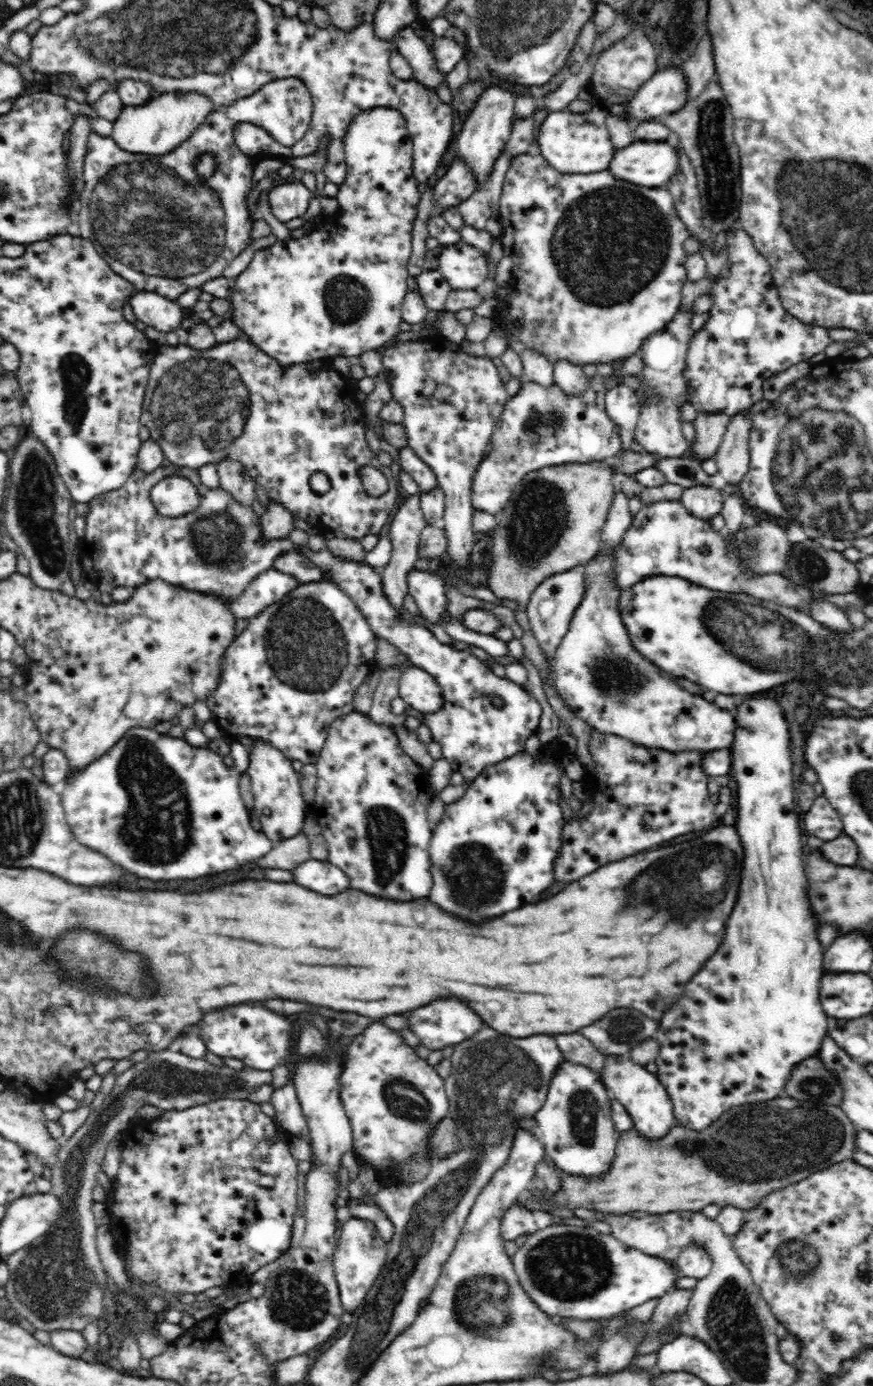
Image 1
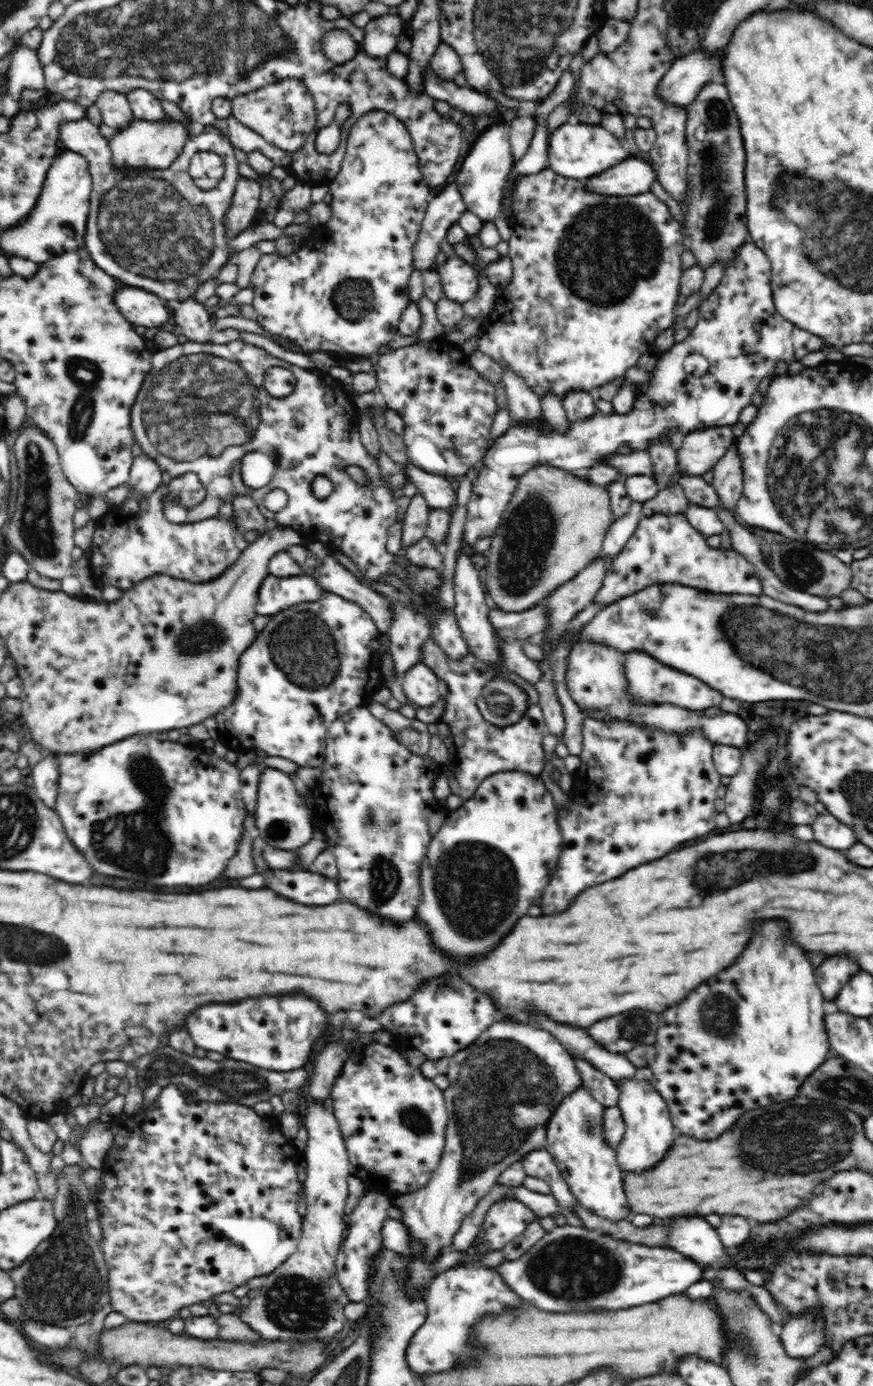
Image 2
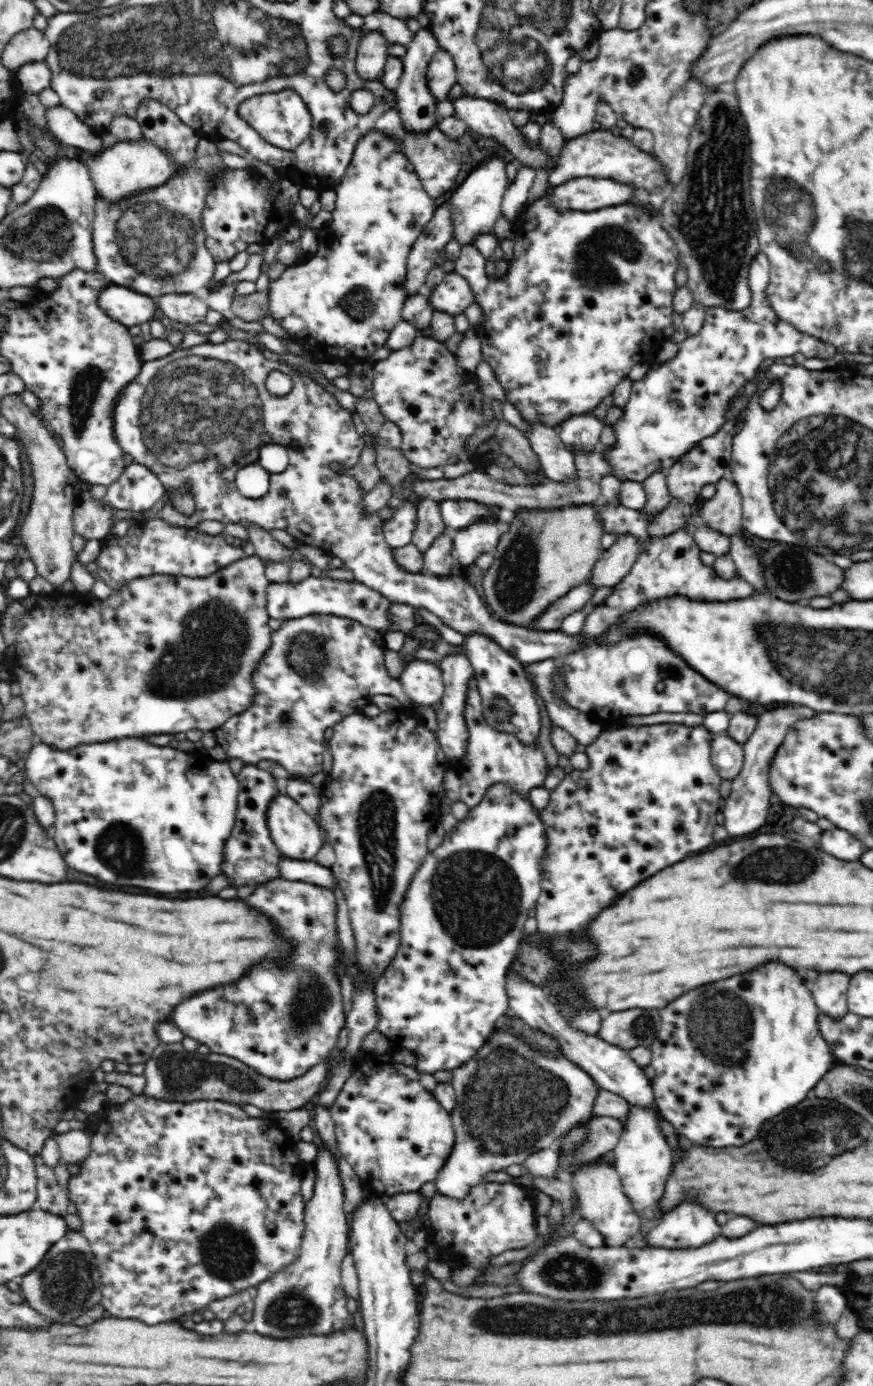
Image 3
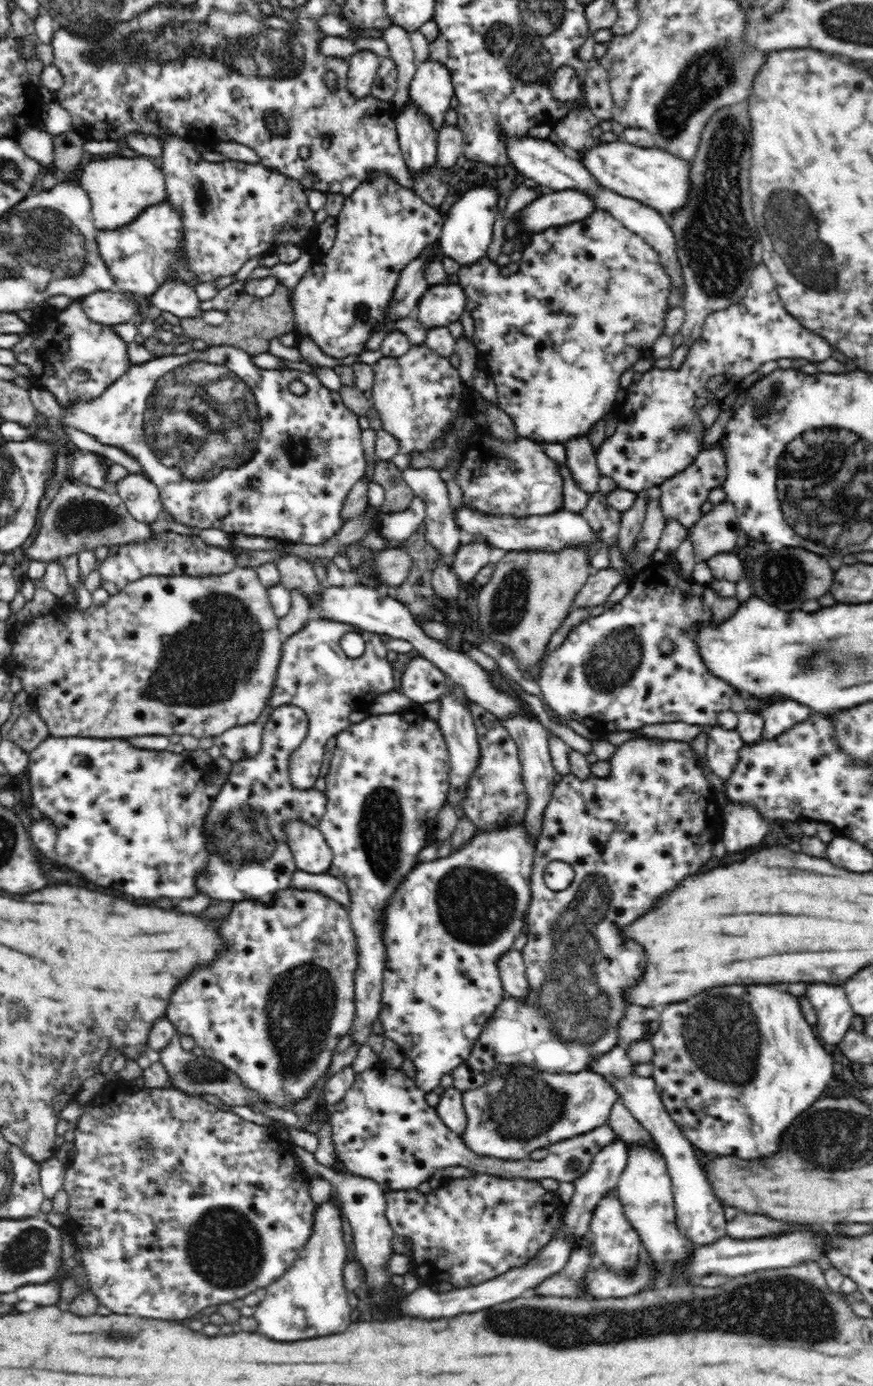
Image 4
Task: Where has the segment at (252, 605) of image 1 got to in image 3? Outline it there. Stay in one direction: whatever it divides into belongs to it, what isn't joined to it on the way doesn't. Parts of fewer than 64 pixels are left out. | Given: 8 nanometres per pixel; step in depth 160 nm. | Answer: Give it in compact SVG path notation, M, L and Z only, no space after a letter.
M308 576L298 584L291 582L270 582L267 588L266 611L270 618L290 620L308 614L334 614L342 618L355 620L360 624L382 632L391 630L388 610L392 601L380 594L377 590L368 588L361 582L344 581L330 577Z

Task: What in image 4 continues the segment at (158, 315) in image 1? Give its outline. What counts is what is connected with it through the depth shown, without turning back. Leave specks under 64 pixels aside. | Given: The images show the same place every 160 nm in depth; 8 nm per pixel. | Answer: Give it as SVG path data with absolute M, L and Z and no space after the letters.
M97 291L82 299L82 310L92 322L110 325L130 322L139 312L138 302L130 294Z

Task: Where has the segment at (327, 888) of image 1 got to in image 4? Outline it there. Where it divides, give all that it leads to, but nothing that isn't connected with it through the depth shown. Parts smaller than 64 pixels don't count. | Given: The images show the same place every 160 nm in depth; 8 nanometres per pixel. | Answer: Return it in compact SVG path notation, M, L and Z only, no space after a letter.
M292 886L278 890L270 903L260 903L256 900L236 902L232 906L232 912L228 916L224 916L220 922L220 936L224 938L228 948L224 948L216 956L216 960L210 962L208 966L200 966L200 968L192 970L180 982L180 986L176 986L170 1004L167 1006L166 1016L174 1023L179 1034L186 1034L194 1038L195 1044L204 1050L204 1054L208 1058L221 1062L227 1070L235 1072L242 1084L259 1096L259 1100L270 1102L271 1107L291 1110L294 1102L306 1098L310 1094L310 1090L316 1086L316 1082L320 1080L320 1076L326 1074L336 1052L336 1044L340 1042L342 1036L350 1033L352 1022L354 1022L354 1012L356 1012L354 972L358 968L358 945L356 945L356 935L352 930L348 911L342 904L335 902L333 898L325 894L312 890L298 890Z

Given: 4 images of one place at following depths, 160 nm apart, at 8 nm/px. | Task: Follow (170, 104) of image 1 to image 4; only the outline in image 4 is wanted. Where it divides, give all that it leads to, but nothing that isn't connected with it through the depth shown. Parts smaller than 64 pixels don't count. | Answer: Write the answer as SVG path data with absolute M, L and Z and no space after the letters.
M114 156L105 160L86 159L78 180L90 197L92 218L96 231L114 231L131 224L149 206L166 201L166 180L163 169L154 165L154 159L144 156L125 158Z

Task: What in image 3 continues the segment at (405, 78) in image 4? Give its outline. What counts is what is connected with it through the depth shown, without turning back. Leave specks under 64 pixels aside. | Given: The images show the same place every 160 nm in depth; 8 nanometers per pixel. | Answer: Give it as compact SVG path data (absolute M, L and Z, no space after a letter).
M381 9L374 14L365 16L359 30L362 34L364 32L379 32L388 42L406 47L413 36L413 32L408 28L405 20L394 18Z

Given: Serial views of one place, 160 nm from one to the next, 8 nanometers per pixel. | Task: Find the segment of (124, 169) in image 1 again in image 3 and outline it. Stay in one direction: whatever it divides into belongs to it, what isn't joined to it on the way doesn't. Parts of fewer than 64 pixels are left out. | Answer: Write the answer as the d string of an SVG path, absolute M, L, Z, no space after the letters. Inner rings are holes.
M289 88L280 90L280 92L256 94L244 102L240 102L238 113L244 118L244 121L262 135L264 140L282 150L295 150L296 146L302 145L302 142L309 137L312 128L312 117L306 102ZM62 105L47 108L46 120L51 134L62 145L75 147L83 155L89 153L91 157L97 157L104 150L101 137L96 136L76 114ZM200 140L195 164L188 169L178 170L166 185L134 194L125 203L112 204L98 197L92 242L97 271L104 276L107 284L124 286L152 298L166 294L195 294L202 288L209 288L216 262L205 245L202 210L209 192L207 186L216 182L226 169L228 167L222 163L222 152L218 151L216 143Z

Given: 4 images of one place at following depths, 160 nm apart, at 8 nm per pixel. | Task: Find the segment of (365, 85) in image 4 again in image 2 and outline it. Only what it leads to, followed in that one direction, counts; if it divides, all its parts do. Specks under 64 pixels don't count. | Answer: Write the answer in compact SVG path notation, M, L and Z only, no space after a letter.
M391 9L380 18L371 19L363 28L363 41L359 48L370 58L384 58L397 48L399 37L403 35L405 21L397 10Z

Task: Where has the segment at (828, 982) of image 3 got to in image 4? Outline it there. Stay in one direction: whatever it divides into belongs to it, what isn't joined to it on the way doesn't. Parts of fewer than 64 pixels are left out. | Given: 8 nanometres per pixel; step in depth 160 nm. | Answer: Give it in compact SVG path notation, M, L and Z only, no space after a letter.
M807 984L805 997L817 1016L815 1034L827 1047L838 1046L851 1028L854 1014L844 986Z

